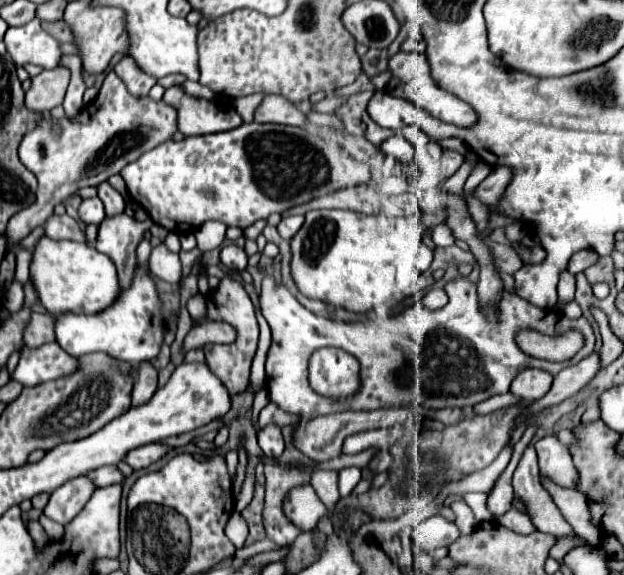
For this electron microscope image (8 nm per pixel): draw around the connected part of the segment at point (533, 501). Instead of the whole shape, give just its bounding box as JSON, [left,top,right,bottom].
[513,447,575,537]

